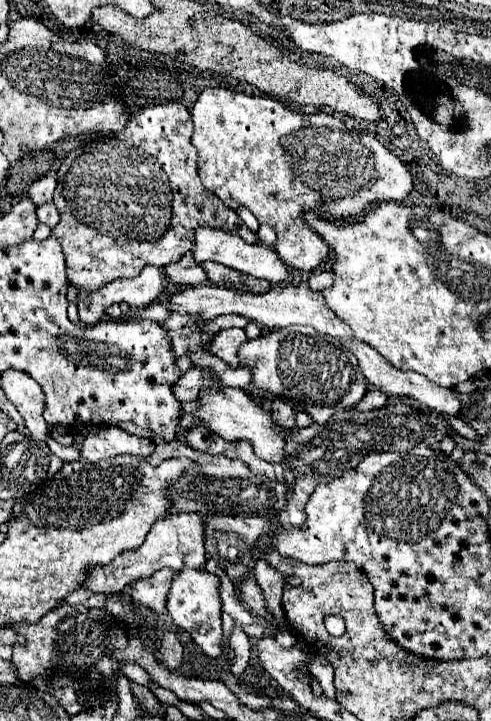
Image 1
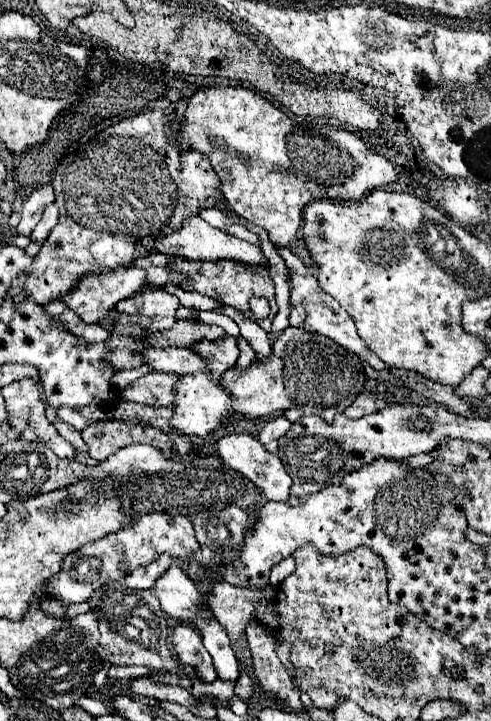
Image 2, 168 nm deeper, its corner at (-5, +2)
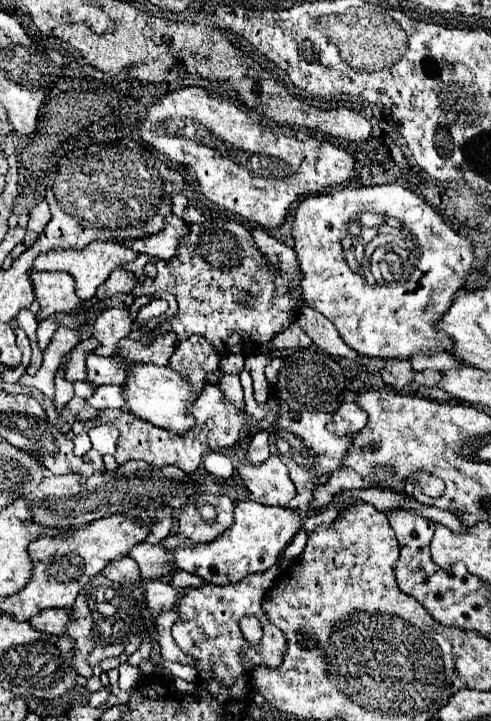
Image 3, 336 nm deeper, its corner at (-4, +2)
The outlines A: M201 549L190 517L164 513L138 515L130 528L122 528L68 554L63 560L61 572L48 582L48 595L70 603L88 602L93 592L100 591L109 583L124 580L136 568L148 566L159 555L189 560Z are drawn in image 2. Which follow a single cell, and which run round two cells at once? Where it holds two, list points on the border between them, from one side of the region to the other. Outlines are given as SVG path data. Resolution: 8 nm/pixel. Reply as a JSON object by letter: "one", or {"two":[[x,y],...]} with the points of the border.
{"A":"one"}

